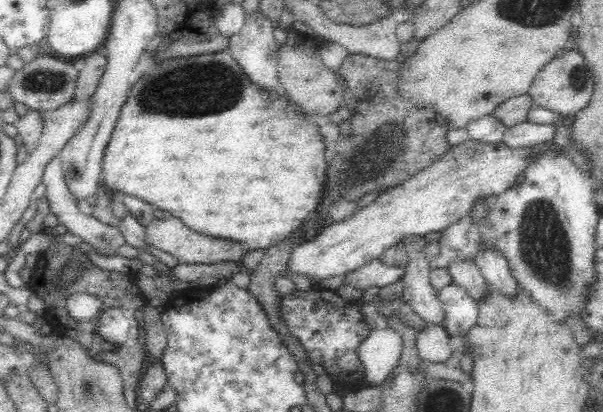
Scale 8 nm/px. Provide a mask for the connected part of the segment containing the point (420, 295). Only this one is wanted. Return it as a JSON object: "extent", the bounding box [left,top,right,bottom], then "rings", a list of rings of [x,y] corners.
{"extent":[402,236,446,326],"rings":[[[410,236],[404,238],[402,245],[406,246],[410,262],[405,268],[403,276],[402,300],[410,307],[409,310],[422,317],[423,326],[444,326],[446,313],[438,298],[437,291],[432,288],[429,279],[429,260],[424,257],[422,249],[429,238],[424,236]]]}

